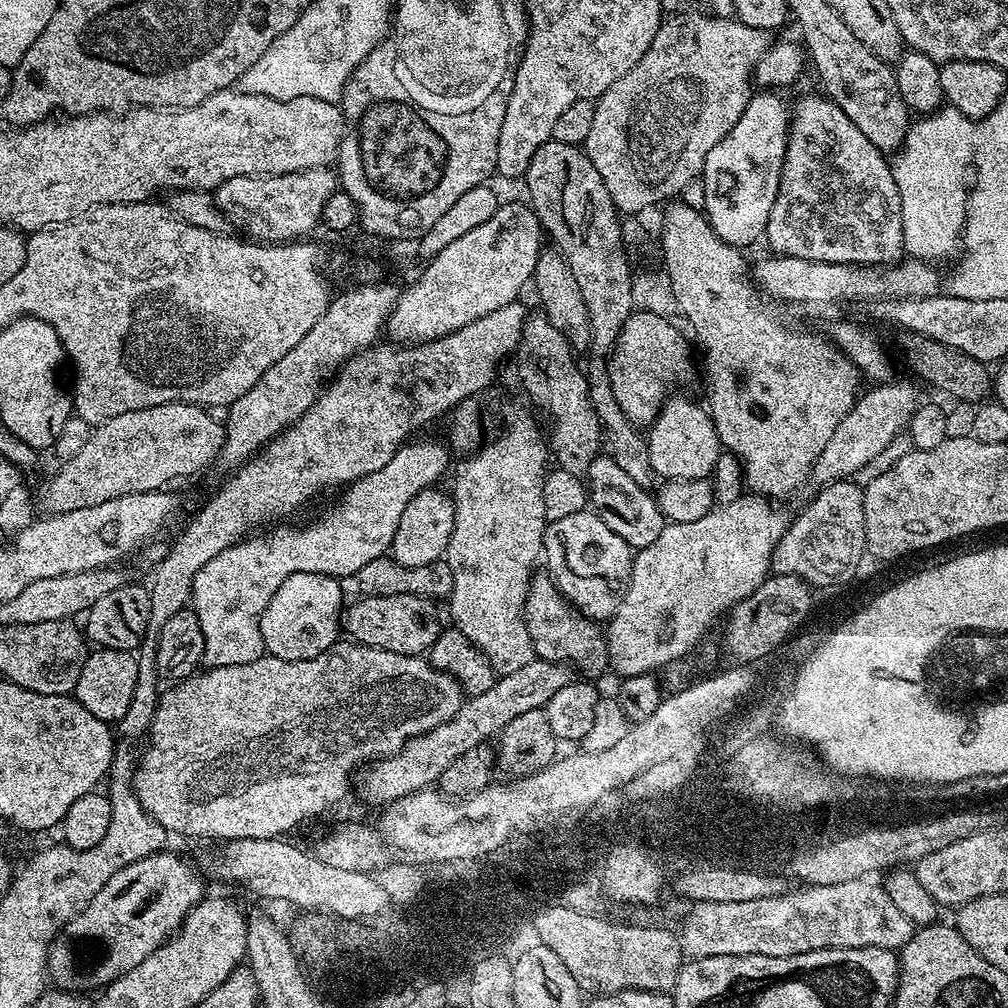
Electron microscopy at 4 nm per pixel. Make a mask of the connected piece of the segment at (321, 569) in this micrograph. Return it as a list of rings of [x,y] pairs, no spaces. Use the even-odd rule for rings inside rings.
[[[415,440],[401,444],[382,470],[351,481],[341,491],[345,492],[340,501],[326,509],[317,520],[301,528],[276,528],[265,536],[245,538],[210,558],[210,562],[198,570],[190,607],[198,614],[202,625],[205,669],[238,666],[265,655],[260,629],[262,610],[270,606],[274,590],[278,590],[290,574],[310,572],[352,578],[366,562],[374,562],[374,558],[391,549],[398,522],[402,522],[402,510],[410,506],[410,498],[428,491],[448,468],[449,449],[443,443]]]

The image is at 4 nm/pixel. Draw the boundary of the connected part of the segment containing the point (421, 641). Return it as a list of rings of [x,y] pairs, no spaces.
[[[390,594],[389,596],[366,596],[361,595],[347,605],[342,612],[342,628],[345,633],[349,632],[351,639],[357,644],[364,644],[368,648],[386,650],[394,654],[406,654],[418,656],[427,653],[432,643],[438,639],[442,631],[440,616],[436,613],[437,605],[427,596],[418,594]]]

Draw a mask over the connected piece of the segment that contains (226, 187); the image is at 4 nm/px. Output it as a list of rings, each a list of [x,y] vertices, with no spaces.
[[[331,167],[307,168],[277,176],[239,176],[222,182],[214,190],[220,211],[233,225],[241,224],[256,242],[283,244],[300,242],[321,223],[326,202],[338,191],[338,176]]]

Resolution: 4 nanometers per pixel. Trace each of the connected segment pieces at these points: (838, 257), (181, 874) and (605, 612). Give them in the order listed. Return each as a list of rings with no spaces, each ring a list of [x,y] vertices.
[[[819,95],[804,96],[797,104],[794,104],[794,115],[788,125],[788,149],[784,155],[784,165],[780,174],[778,198],[774,202],[774,210],[770,210],[770,218],[766,222],[764,231],[766,241],[768,240],[769,246],[772,247],[769,249],[781,256],[806,258],[818,262],[842,262],[843,264],[866,264],[869,266],[895,265],[905,255],[905,250],[902,238],[902,202],[898,194],[898,186],[894,182],[889,157],[873,146],[870,138],[866,138],[866,134],[862,134],[862,130],[858,130],[858,126],[854,126],[854,122],[850,122],[850,118],[846,118],[846,114],[842,114],[842,110],[834,101],[829,100],[827,95]]]
[[[171,850],[155,852],[152,856],[142,858],[138,862],[130,862],[130,866],[122,866],[82,911],[70,922],[66,922],[60,933],[52,939],[48,948],[47,979],[52,980],[62,992],[78,992],[92,994],[92,991],[103,989],[112,981],[125,976],[138,962],[146,962],[154,950],[158,950],[168,937],[179,930],[180,925],[188,917],[188,911],[195,904],[205,899],[204,880],[192,869],[188,860],[175,856]]]
[[[585,510],[578,514],[570,514],[567,518],[551,521],[544,529],[542,556],[545,561],[548,559],[547,575],[551,576],[556,588],[581,614],[597,622],[612,619],[628,589],[634,550],[626,541],[618,538],[618,534],[614,534],[614,530],[610,530],[610,526],[602,522],[602,518],[598,518],[591,510]]]

